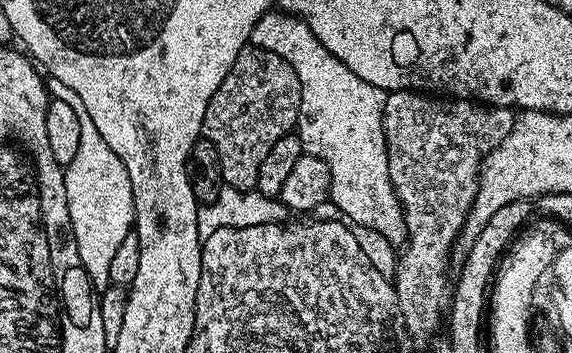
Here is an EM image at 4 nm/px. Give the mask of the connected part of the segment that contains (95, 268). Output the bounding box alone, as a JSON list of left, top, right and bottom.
[55,83,133,292]

